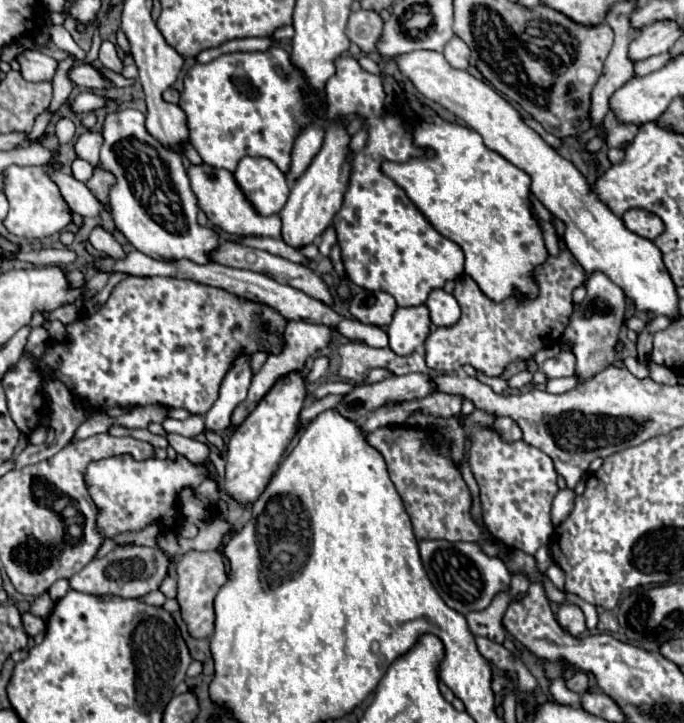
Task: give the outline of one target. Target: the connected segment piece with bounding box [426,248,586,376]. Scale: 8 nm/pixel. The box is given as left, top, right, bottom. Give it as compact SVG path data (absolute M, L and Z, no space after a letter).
M560 248L560 254L548 256L534 268L532 276L538 284L536 298L524 300L514 294L502 302L492 302L468 274L462 274L452 292L462 308L462 316L458 324L430 332L426 340L426 366L434 372L448 374L470 364L486 376L500 376L508 362L530 358L536 350L558 344L562 330L568 324L568 316L574 310L572 290L584 284L586 272L568 248Z

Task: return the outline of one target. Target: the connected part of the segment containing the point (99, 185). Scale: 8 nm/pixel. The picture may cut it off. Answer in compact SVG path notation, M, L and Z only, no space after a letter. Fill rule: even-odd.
M100 166L94 170L94 176L86 182L86 186L94 192L94 196L104 204L108 202L108 190L112 184L114 184L114 176L104 172Z

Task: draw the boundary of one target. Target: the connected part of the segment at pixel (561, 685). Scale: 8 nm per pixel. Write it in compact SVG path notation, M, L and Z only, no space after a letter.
M562 677L556 679L550 686L550 695L560 704L579 706L580 695L569 690Z

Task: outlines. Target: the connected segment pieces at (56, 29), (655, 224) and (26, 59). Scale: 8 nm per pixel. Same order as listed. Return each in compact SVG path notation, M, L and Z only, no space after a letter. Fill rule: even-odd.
M52 25L50 34L55 46L60 50L65 50L74 55L80 63L85 60L86 53L75 43L70 33L64 29L63 25Z
M630 208L624 212L622 222L628 230L632 230L638 236L644 236L648 240L654 240L658 234L662 234L664 224L658 220L658 216L642 210L642 208Z
M24 50L16 56L18 64L20 64L20 74L24 80L30 82L42 82L42 80L52 80L54 72L56 72L56 60L52 56L46 56L38 50Z

